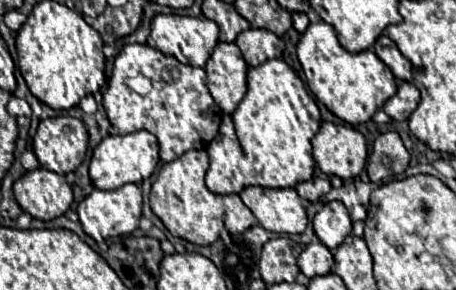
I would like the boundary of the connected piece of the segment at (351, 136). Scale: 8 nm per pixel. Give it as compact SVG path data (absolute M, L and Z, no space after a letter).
M322 122L312 138L312 154L324 174L348 180L364 170L366 138L352 126Z

